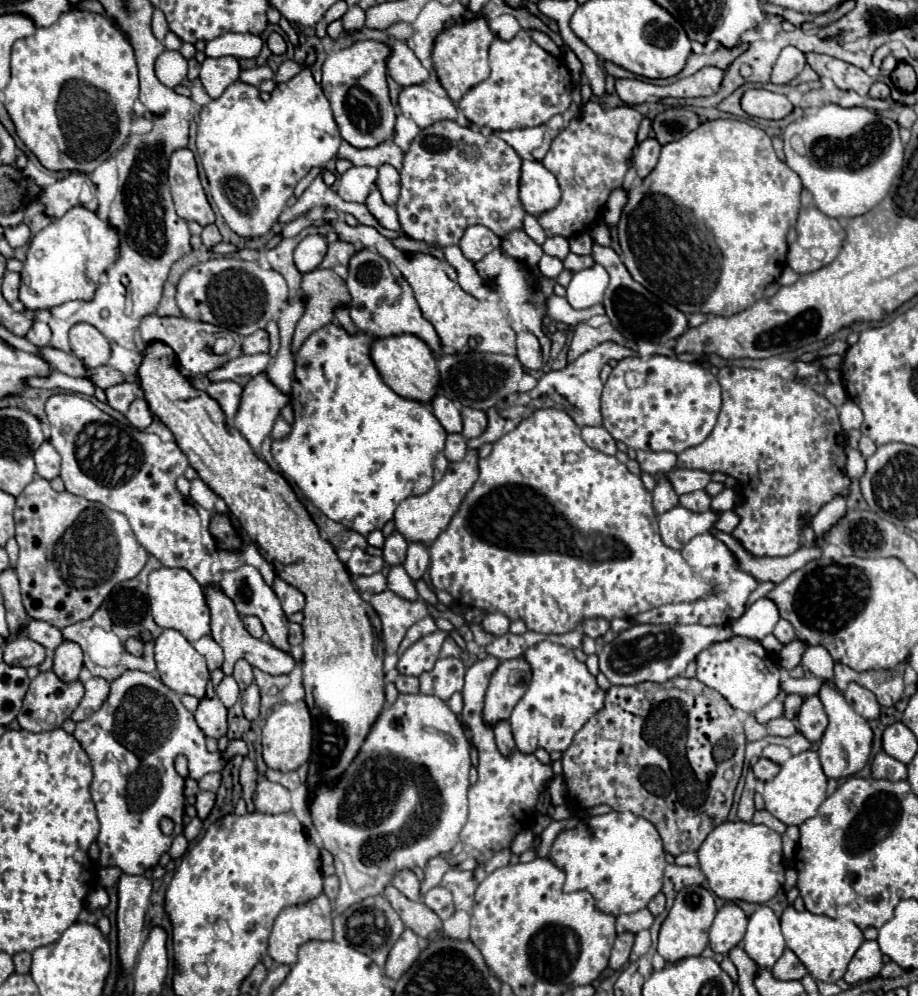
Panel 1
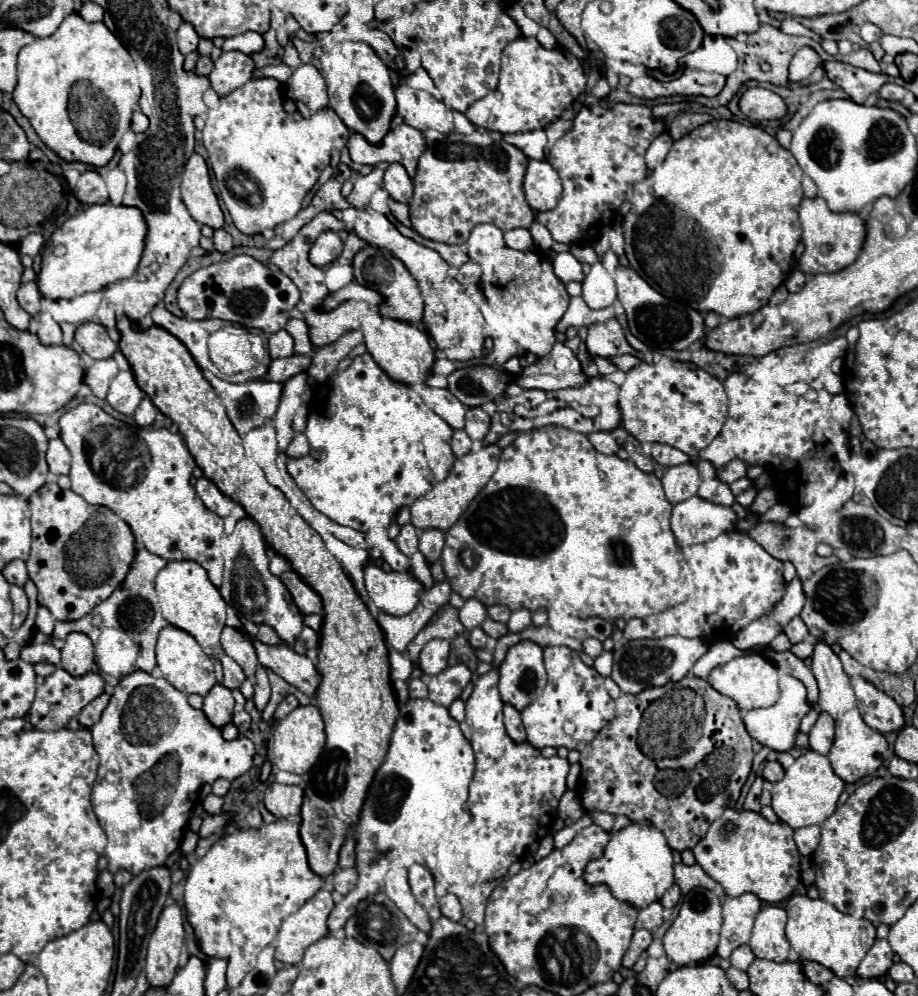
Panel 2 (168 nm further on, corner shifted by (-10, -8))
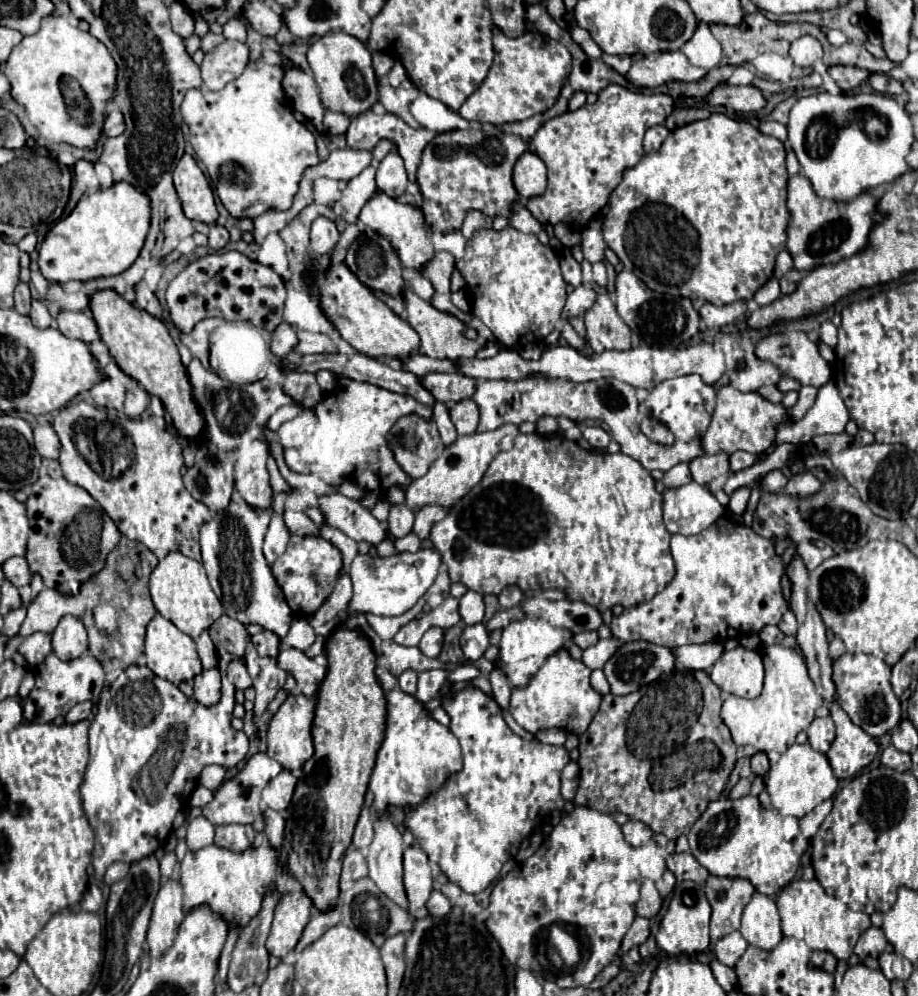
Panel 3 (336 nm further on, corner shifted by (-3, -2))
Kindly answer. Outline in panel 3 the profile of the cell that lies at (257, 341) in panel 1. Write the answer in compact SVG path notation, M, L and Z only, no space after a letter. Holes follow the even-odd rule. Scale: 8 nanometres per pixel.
M279 324L273 332L273 342L271 342L271 352L277 356L277 358L285 358L293 346L297 344L297 332L293 332L293 326L289 324Z

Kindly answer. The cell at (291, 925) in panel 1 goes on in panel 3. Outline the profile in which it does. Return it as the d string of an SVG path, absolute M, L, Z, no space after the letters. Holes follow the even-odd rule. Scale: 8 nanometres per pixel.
M287 874L281 876L277 886L283 896L275 908L275 918L267 938L267 950L269 954L283 958L295 948L305 924L309 922L313 904L303 894L301 884L289 878Z

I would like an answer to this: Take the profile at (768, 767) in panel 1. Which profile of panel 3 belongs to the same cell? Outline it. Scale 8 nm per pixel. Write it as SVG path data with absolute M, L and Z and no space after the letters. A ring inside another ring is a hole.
M755 752L755 754L751 756L751 772L757 774L757 776L765 776L767 770L769 770L769 760L767 760L767 756L765 756L763 752Z

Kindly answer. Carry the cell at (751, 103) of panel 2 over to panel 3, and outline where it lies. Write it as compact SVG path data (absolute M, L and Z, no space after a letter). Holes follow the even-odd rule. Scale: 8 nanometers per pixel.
M719 84L707 96L709 106L727 106L737 112L755 112L765 106L763 94L755 86L733 86L733 84Z

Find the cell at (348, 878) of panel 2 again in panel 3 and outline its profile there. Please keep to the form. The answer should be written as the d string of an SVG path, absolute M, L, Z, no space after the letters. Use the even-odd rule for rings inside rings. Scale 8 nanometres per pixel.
M349 848L345 852L343 860L343 872L341 872L341 890L349 890L355 880L367 876L367 860L361 850Z

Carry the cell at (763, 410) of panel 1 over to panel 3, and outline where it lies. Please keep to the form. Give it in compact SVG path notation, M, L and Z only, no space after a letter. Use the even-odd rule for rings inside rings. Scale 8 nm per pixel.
M723 386L717 392L717 406L711 424L703 434L703 450L705 454L717 454L717 452L733 454L735 450L761 454L765 448L769 448L775 442L777 424L789 424L783 404L771 404L755 392L743 394L733 386Z

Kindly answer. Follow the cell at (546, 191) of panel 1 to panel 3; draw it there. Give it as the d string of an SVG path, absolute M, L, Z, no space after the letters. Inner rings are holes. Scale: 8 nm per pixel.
M533 152L521 154L513 166L513 184L521 200L543 194L547 186L547 168L543 166L543 160Z

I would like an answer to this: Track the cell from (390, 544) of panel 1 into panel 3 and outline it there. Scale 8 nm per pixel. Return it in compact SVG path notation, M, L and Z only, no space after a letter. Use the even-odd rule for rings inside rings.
M405 504L391 506L387 526L389 526L393 538L401 538L401 536L409 534L411 526L413 526L413 520L415 520L415 512L409 506L405 506Z

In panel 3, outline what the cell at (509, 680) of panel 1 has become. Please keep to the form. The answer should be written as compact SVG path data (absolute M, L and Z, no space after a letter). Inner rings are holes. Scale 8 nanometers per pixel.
M525 616L523 620L513 620L511 624L507 624L503 628L503 636L501 636L501 642L499 642L501 656L499 656L499 660L495 664L507 674L507 678L509 678L509 682L513 686L523 686L523 684L529 682L529 678L535 674L535 670L539 670L539 666L549 656L559 652L565 646L565 642L571 640L571 636L573 636L571 630L551 626L543 618Z

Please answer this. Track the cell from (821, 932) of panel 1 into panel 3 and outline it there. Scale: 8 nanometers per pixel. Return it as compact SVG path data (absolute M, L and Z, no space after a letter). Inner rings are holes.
M799 878L789 882L777 896L777 906L781 916L781 930L785 936L803 940L811 950L831 950L831 954L835 954L839 960L847 960L853 954L853 946L859 934L871 926L871 920L865 912L855 912L839 898L829 896L815 878Z

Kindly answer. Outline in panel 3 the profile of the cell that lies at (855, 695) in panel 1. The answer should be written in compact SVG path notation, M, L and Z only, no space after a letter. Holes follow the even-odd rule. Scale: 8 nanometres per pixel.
M845 652L841 658L833 662L835 700L847 712L853 724L865 730L873 738L883 736L885 732L893 730L901 722L901 704L893 694L889 676L891 676L891 668L885 662L873 658L871 654Z

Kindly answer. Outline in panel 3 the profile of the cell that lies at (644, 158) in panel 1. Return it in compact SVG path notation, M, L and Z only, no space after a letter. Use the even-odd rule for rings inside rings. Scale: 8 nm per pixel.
M659 124L659 126L651 126L651 128L645 132L645 140L643 140L643 148L645 148L645 152L653 152L653 150L657 150L657 148L661 146L661 142L665 140L667 134L669 134L669 130L667 130L663 124Z

